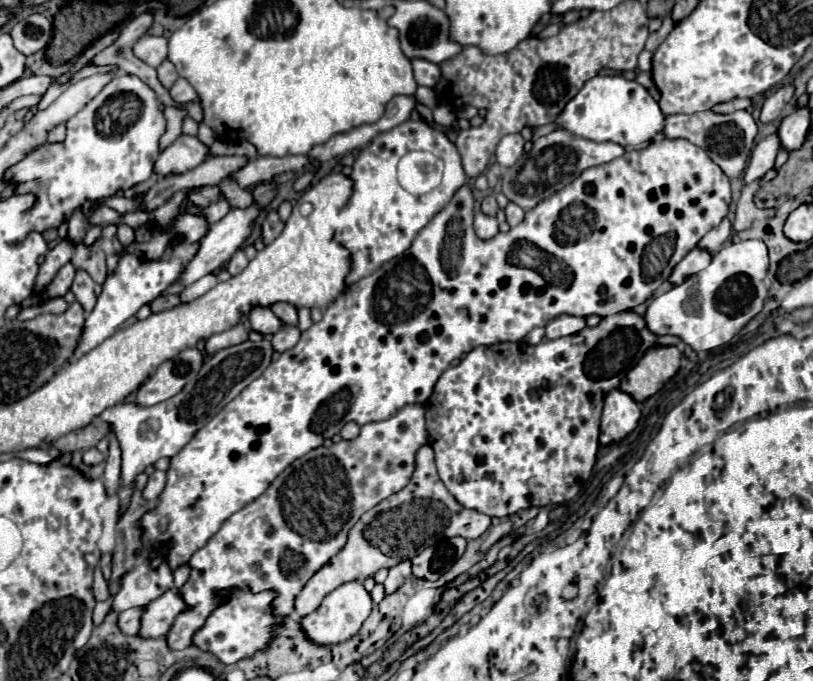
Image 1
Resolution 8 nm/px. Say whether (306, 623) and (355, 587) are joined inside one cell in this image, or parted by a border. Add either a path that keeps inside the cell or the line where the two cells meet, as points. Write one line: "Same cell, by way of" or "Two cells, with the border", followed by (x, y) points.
Same cell, by way of (313, 631), (337, 623)

